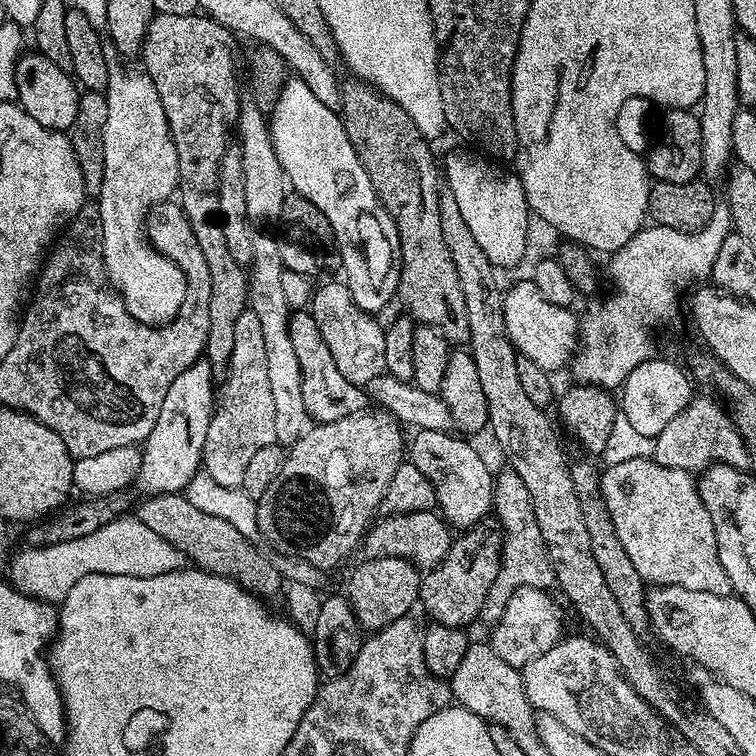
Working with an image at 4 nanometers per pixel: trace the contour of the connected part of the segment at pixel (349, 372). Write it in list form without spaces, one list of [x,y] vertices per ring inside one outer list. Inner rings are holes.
[[[336,280],[322,285],[321,288],[319,285],[313,291],[310,311],[314,322],[318,322],[318,330],[322,330],[322,338],[334,358],[334,363],[338,365],[342,378],[350,378],[350,382],[367,386],[370,378],[383,376],[386,372],[385,329],[376,321],[379,319],[363,312],[358,302],[354,302],[354,294],[347,284]]]

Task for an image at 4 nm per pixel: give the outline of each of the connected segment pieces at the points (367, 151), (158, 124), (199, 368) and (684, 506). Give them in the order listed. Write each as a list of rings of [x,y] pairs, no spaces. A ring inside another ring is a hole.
[[[345,79],[340,85],[340,92],[341,106],[338,115],[344,121],[344,129],[358,154],[358,162],[362,162],[380,205],[390,214],[392,225],[396,227],[398,300],[404,303],[403,311],[417,325],[425,324],[438,330],[448,339],[449,345],[467,345],[470,338],[470,321],[466,315],[466,298],[462,294],[462,285],[458,283],[458,270],[454,270],[454,258],[450,258],[446,238],[442,238],[442,218],[438,214],[442,185],[440,172],[436,169],[436,160],[432,157],[433,145],[424,139],[414,118],[410,118],[410,114],[406,114],[406,110],[402,110],[398,102],[394,102],[365,80]]]
[[[111,46],[105,47],[104,53],[108,63],[106,95],[110,106],[104,135],[104,181],[98,193],[104,269],[108,271],[108,283],[120,293],[126,310],[130,310],[135,320],[143,324],[163,326],[169,324],[178,314],[186,298],[188,283],[184,271],[168,256],[156,251],[152,241],[148,239],[146,217],[156,205],[165,203],[171,197],[168,196],[171,192],[173,195],[177,191],[180,182],[178,150],[174,150],[166,110],[162,108],[162,98],[158,98],[158,90],[148,73],[143,70],[131,72],[124,68],[125,61]]]
[[[206,358],[196,360],[174,378],[174,383],[162,402],[154,429],[142,445],[141,468],[134,481],[141,495],[181,493],[188,487],[193,476],[201,471],[215,397],[216,377]]]
[[[630,458],[630,462],[610,464],[603,469],[600,490],[618,537],[645,582],[733,595],[730,578],[726,578],[718,558],[714,522],[702,502],[693,473],[662,466],[655,458]]]

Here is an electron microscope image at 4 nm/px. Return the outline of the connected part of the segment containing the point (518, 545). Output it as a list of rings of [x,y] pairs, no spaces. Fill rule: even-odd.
[[[511,470],[505,472],[497,471],[494,476],[494,487],[492,489],[492,507],[494,509],[495,519],[499,520],[500,528],[504,531],[504,545],[500,555],[500,569],[498,578],[494,578],[494,586],[490,586],[490,594],[482,606],[479,614],[481,621],[485,620],[488,626],[495,626],[502,618],[506,610],[506,602],[514,594],[514,590],[523,588],[543,588],[545,590],[553,587],[556,575],[552,569],[552,563],[546,550],[546,542],[542,542],[542,530],[538,530],[538,514],[534,514],[534,502],[530,502],[530,490],[526,490],[526,485],[522,483],[522,478]]]

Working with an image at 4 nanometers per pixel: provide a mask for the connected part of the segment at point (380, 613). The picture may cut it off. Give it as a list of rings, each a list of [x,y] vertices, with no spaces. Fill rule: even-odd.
[[[364,558],[361,564],[352,572],[352,577],[348,580],[346,595],[354,614],[358,618],[360,627],[369,633],[375,634],[381,628],[390,626],[390,622],[398,622],[398,618],[409,615],[413,611],[412,607],[417,607],[420,598],[420,581],[422,579],[421,569],[402,558]]]

